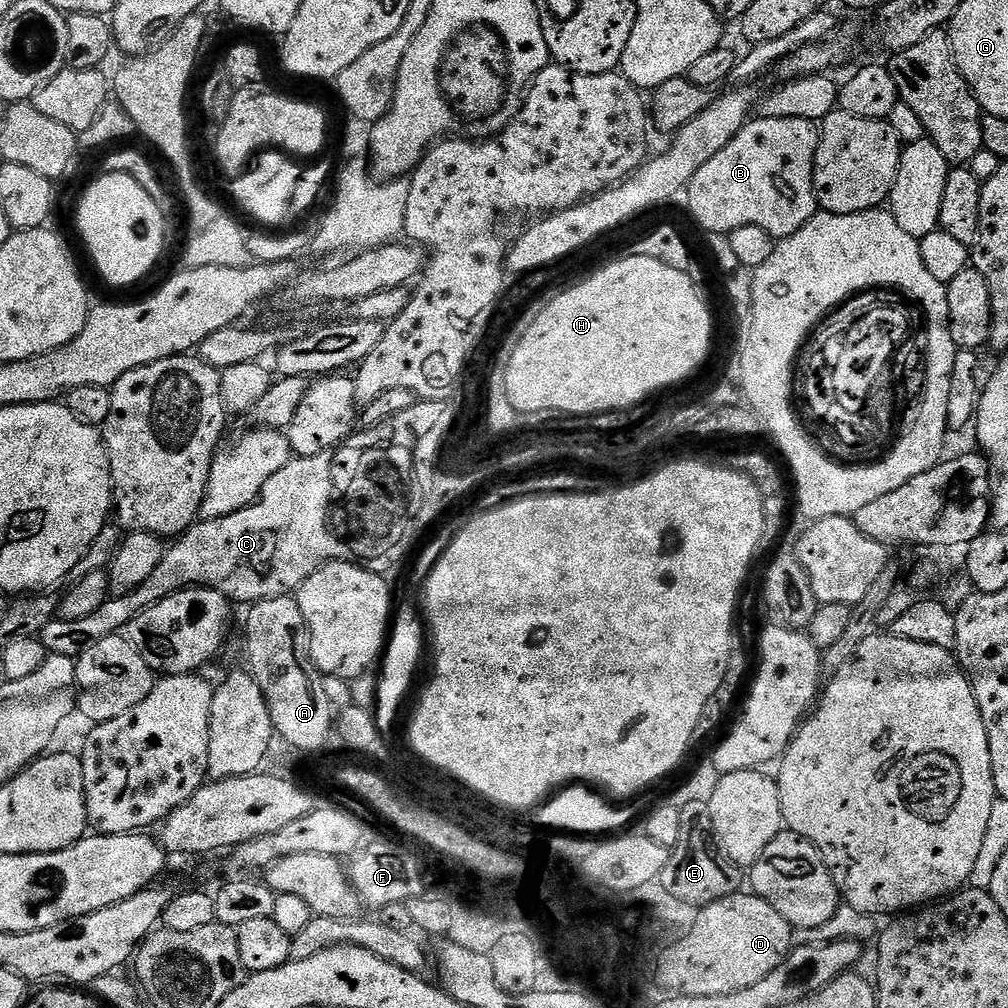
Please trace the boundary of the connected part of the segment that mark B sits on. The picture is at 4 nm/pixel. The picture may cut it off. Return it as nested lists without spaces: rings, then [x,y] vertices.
[[[806,118],[749,119],[735,138],[688,183],[686,197],[692,216],[705,233],[732,232],[738,226],[762,226],[773,238],[802,230],[818,211],[814,162],[820,141],[817,121]]]

